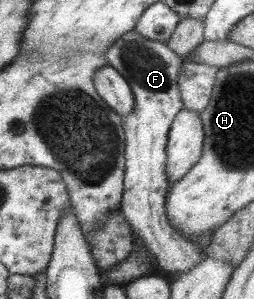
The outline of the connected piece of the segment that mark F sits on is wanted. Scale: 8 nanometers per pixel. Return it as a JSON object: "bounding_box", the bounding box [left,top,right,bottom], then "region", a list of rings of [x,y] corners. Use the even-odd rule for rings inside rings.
{"bounding_box":[104,29,204,280],"region":[[[132,29],[128,33],[118,37],[110,47],[104,51],[104,57],[107,64],[113,67],[131,87],[134,98],[132,111],[123,118],[122,131],[124,133],[124,171],[123,171],[123,192],[121,195],[121,204],[119,211],[127,224],[133,231],[137,231],[137,237],[144,244],[148,254],[154,258],[155,269],[158,274],[171,280],[173,277],[184,274],[186,270],[192,270],[204,255],[188,243],[176,230],[170,227],[166,219],[164,202],[168,190],[167,171],[166,171],[166,152],[167,133],[174,119],[174,116],[183,109],[183,103],[180,99],[177,86],[178,72],[180,71],[182,59],[180,59],[166,43],[158,43],[152,39],[140,37],[136,30]]]}

